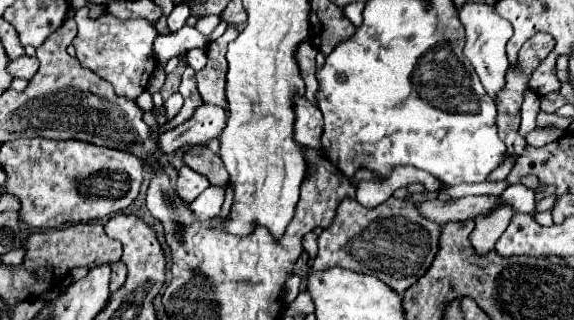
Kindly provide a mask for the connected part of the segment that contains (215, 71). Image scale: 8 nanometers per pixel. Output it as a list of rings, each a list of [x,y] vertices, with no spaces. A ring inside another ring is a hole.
[[[229,25],[225,29],[225,33],[211,41],[207,47],[207,65],[195,73],[197,79],[197,87],[199,93],[203,97],[205,103],[213,103],[213,105],[226,108],[227,100],[225,95],[226,73],[227,73],[227,43],[233,41],[239,35],[239,31]]]

